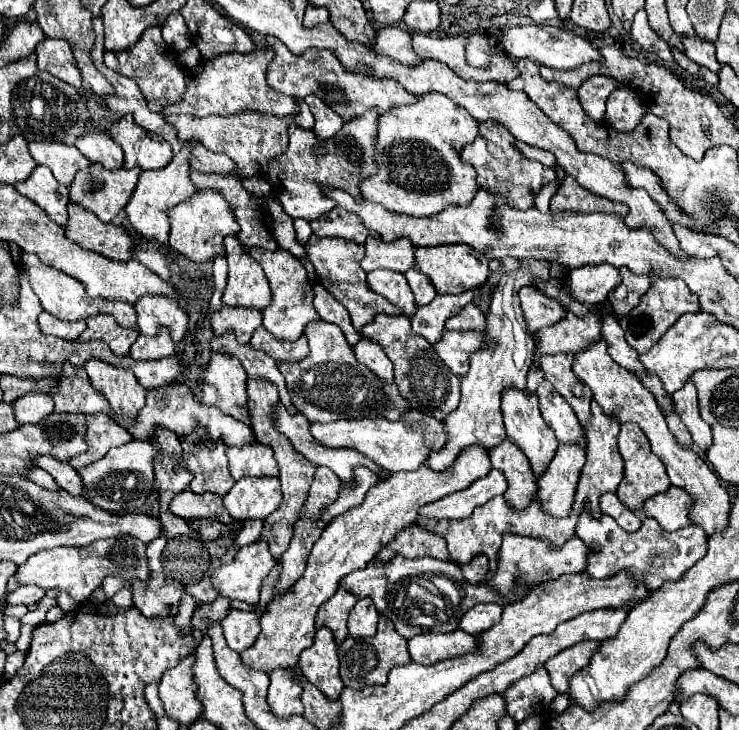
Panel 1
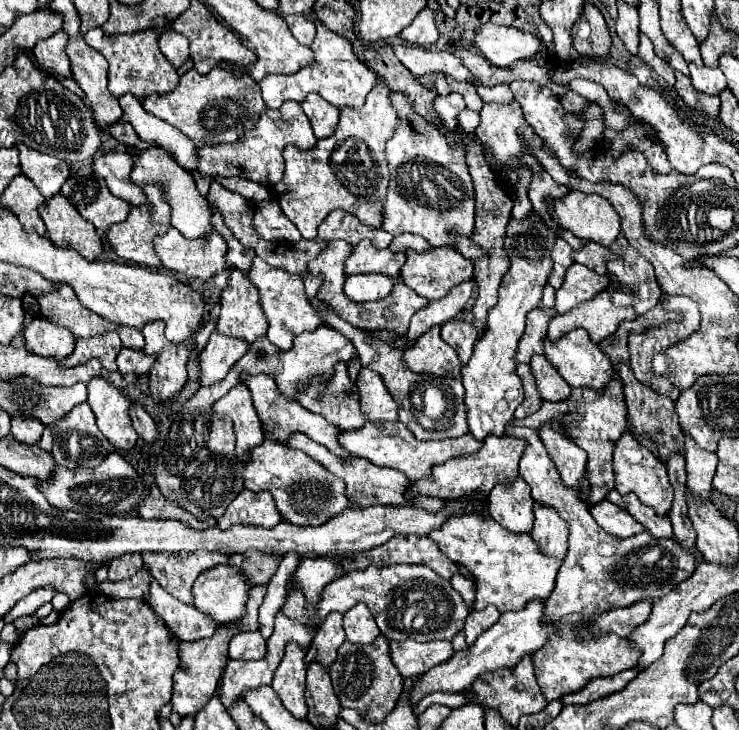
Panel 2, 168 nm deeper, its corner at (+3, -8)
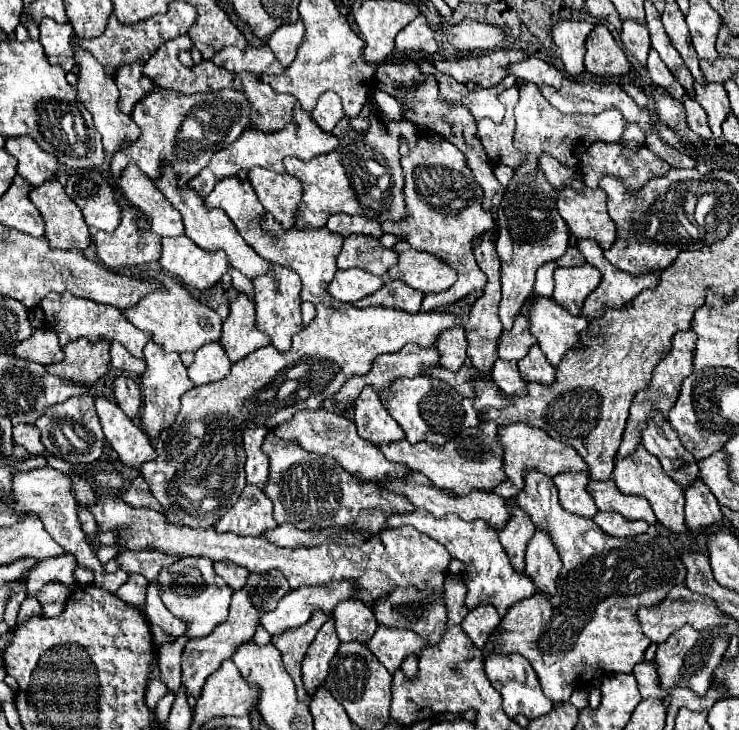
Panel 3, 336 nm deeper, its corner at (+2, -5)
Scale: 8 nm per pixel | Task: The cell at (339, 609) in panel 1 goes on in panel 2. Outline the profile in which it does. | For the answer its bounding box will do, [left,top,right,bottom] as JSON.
[305,613,345,665]

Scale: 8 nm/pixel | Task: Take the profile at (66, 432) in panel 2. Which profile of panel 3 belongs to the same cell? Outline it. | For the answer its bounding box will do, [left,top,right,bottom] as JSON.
[36,394,106,464]

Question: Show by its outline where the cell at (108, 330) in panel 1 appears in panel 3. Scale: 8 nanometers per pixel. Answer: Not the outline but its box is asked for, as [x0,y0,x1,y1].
[46,338,110,386]

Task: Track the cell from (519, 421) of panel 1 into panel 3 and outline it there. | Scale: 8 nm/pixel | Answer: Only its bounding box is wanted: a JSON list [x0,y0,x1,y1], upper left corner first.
[494,470,686,702]

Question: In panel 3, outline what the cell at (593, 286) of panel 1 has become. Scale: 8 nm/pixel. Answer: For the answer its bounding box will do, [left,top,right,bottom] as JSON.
[552,266,602,316]

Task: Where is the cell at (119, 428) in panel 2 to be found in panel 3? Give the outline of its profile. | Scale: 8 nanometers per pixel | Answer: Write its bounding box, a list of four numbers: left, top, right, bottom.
[96,398,156,470]

